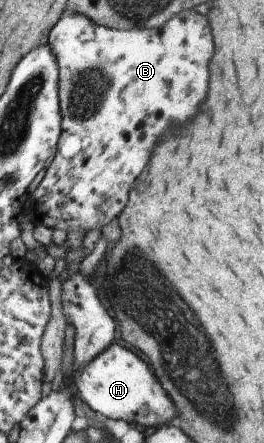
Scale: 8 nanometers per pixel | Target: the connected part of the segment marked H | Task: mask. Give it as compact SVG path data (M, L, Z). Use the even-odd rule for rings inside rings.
M112 344L96 356L85 368L73 375L78 394L83 402L101 419L121 418L125 422L141 426L161 426L177 418L177 408L169 394L161 388L157 376L153 376L149 364L139 360L131 350Z

